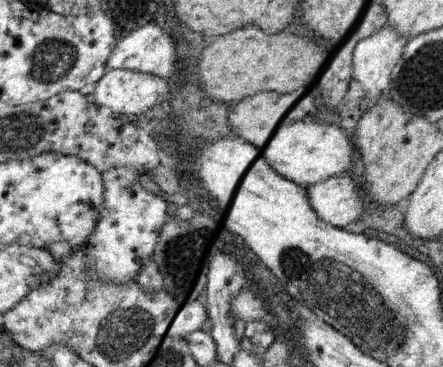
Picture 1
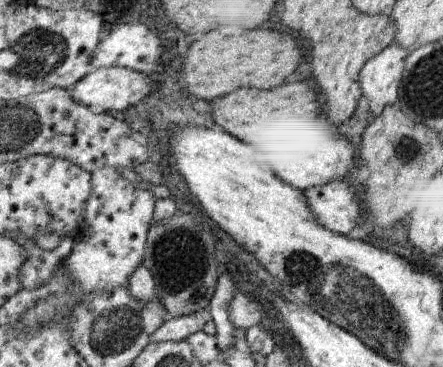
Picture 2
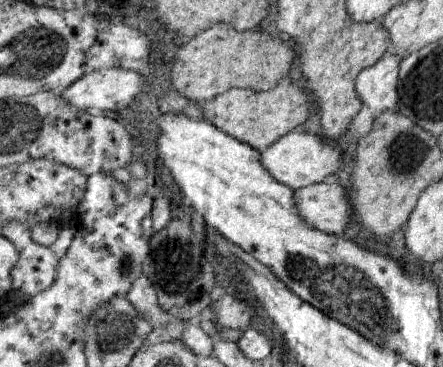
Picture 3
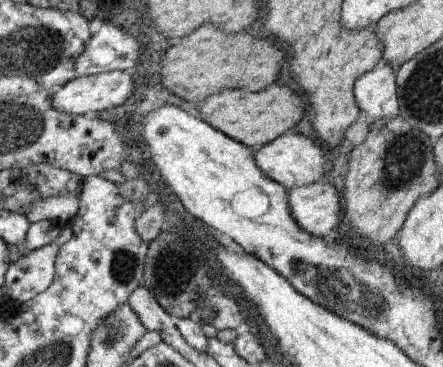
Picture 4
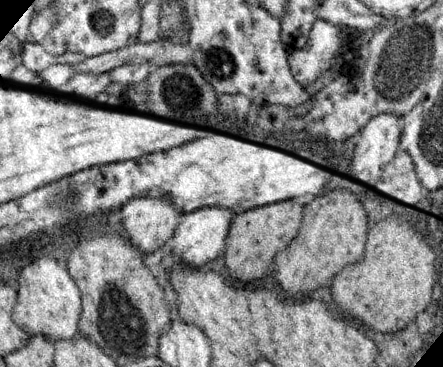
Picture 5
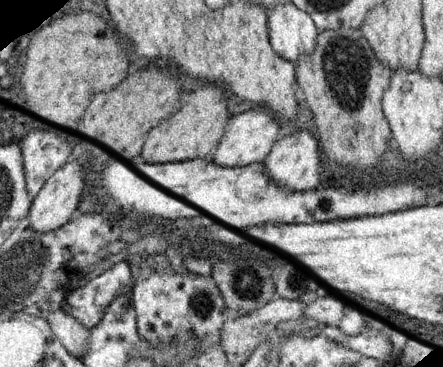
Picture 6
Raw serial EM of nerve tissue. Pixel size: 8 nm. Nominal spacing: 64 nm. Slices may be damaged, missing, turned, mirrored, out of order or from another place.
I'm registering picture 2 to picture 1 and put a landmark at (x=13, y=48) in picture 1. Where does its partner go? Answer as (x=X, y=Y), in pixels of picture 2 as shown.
(x=3, y=43)

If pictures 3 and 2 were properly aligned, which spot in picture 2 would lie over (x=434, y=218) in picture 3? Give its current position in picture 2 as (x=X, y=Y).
(x=434, y=218)

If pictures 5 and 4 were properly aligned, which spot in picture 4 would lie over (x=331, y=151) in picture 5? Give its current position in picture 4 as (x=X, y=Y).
(x=116, y=126)

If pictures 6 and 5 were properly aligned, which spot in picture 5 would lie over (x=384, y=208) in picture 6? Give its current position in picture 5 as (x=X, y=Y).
(x=57, y=192)

